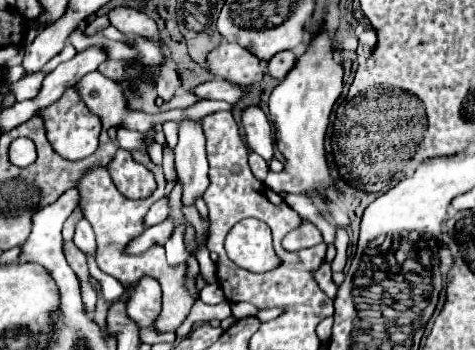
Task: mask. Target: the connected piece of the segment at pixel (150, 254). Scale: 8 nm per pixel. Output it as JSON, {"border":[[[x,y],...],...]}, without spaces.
{"border":[[[134,150],[131,151],[132,157],[143,165],[147,166],[155,178],[157,178],[157,190],[151,198],[147,200],[129,200],[125,198],[117,188],[115,184],[111,182],[111,176],[107,170],[103,170],[103,166],[99,166],[99,170],[87,170],[87,178],[83,178],[83,182],[79,182],[77,192],[79,192],[79,208],[85,216],[85,220],[93,226],[93,232],[97,236],[97,250],[95,250],[95,262],[99,266],[99,270],[103,270],[105,274],[117,278],[123,286],[135,286],[135,282],[141,278],[141,276],[151,276],[155,278],[159,284],[161,284],[161,290],[163,290],[163,310],[155,322],[155,328],[161,330],[161,332],[169,332],[169,330],[177,330],[181,326],[181,322],[187,318],[191,306],[193,306],[193,298],[187,294],[185,286],[183,286],[183,278],[185,278],[185,266],[179,264],[179,266],[169,266],[167,260],[165,260],[165,250],[155,246],[155,248],[149,248],[147,252],[139,254],[139,256],[127,256],[123,254],[123,248],[125,244],[139,236],[145,226],[143,226],[143,216],[147,214],[149,206],[153,202],[157,202],[161,198],[161,192],[165,192],[165,178],[163,178],[163,172],[161,168],[153,166],[149,155],[146,150]]]}

